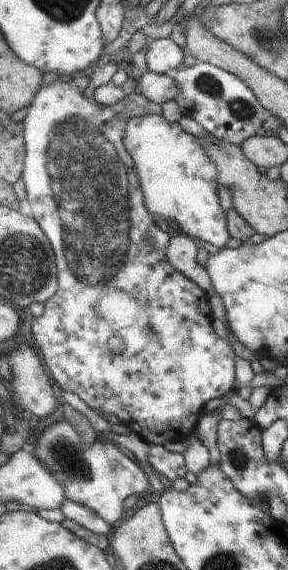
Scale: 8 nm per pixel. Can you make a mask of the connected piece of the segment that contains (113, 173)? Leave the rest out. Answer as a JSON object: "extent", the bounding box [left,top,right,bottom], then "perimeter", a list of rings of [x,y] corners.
{"extent":[22,79,236,446],"perimeter":[[[59,79],[45,87],[41,87],[28,106],[28,112],[24,124],[24,143],[26,155],[22,179],[25,183],[27,202],[31,205],[33,218],[40,224],[45,236],[51,242],[56,253],[56,268],[59,270],[59,290],[44,304],[43,314],[32,320],[31,331],[34,344],[44,356],[48,365],[49,374],[53,375],[54,384],[58,390],[74,392],[89,408],[102,410],[103,412],[117,416],[130,431],[135,432],[148,444],[171,446],[177,441],[188,441],[197,432],[202,416],[205,416],[205,408],[213,404],[213,400],[219,397],[229,398],[233,395],[235,386],[235,357],[236,349],[217,332],[217,317],[213,316],[212,296],[206,290],[201,289],[196,281],[183,275],[167,259],[167,248],[172,242],[173,236],[169,232],[161,231],[161,224],[152,218],[143,206],[143,196],[137,182],[135,165],[126,151],[123,142],[123,133],[127,118],[123,114],[116,114],[109,106],[90,101],[83,92],[69,83]]]}

